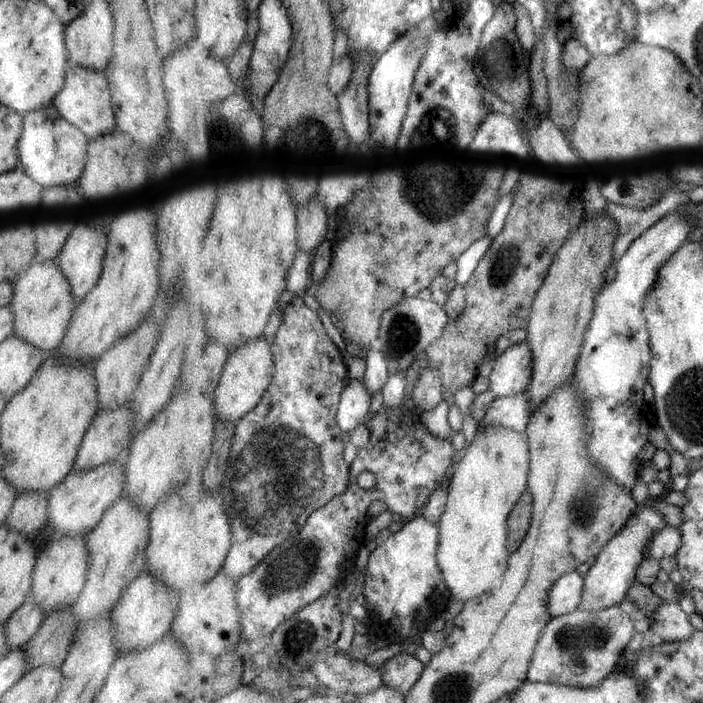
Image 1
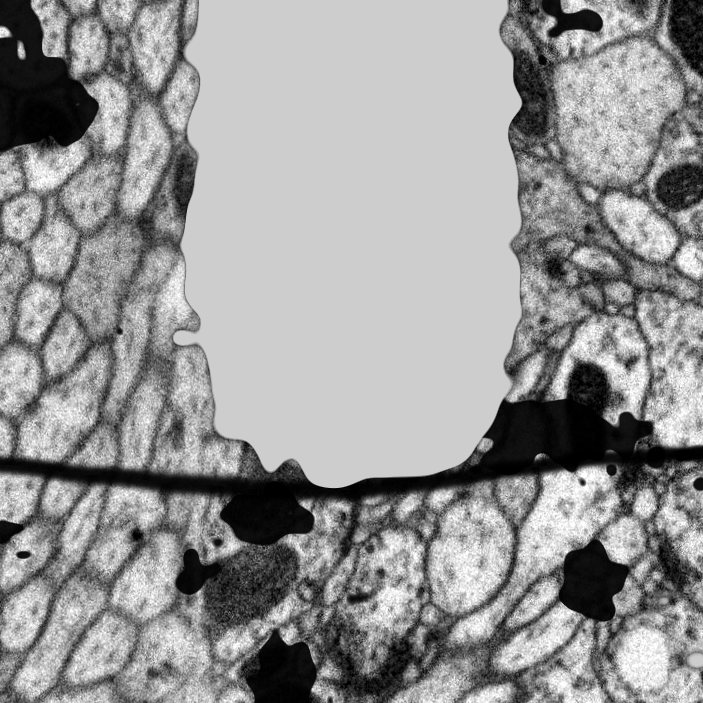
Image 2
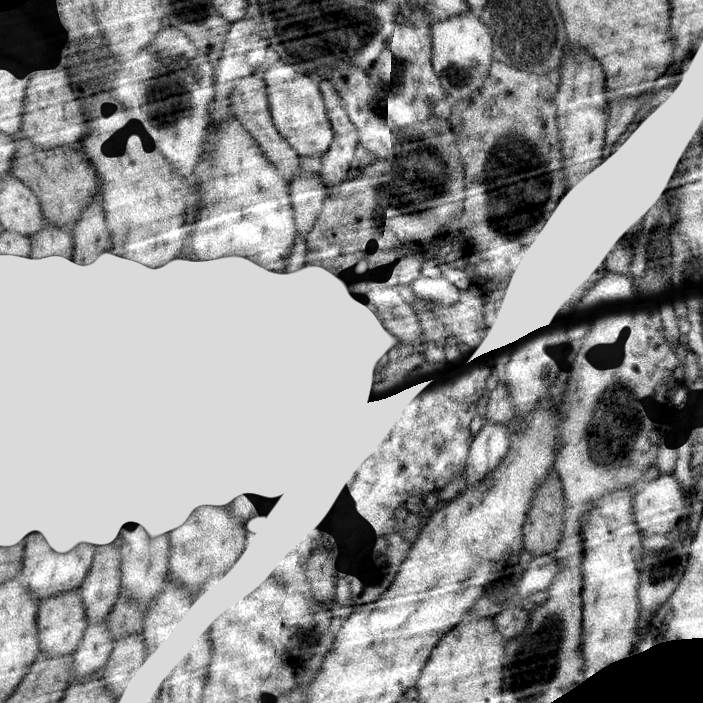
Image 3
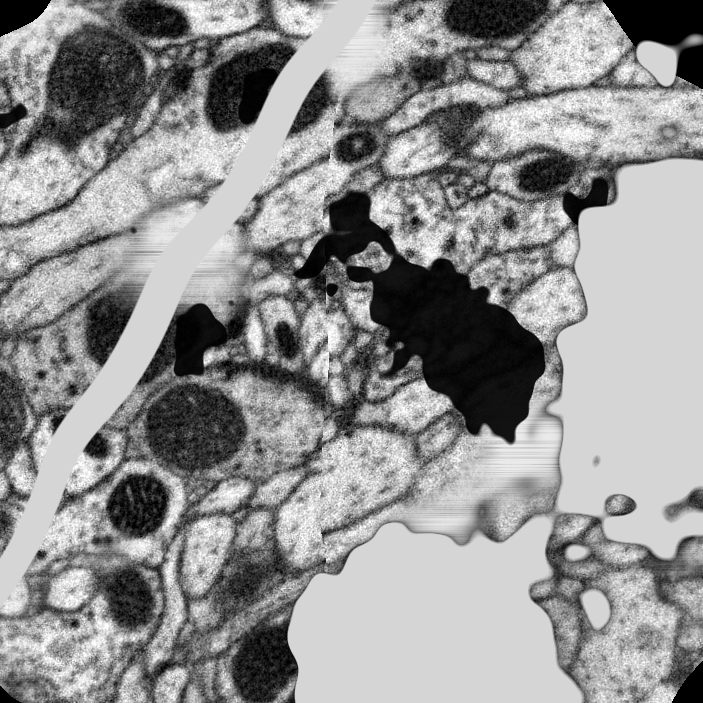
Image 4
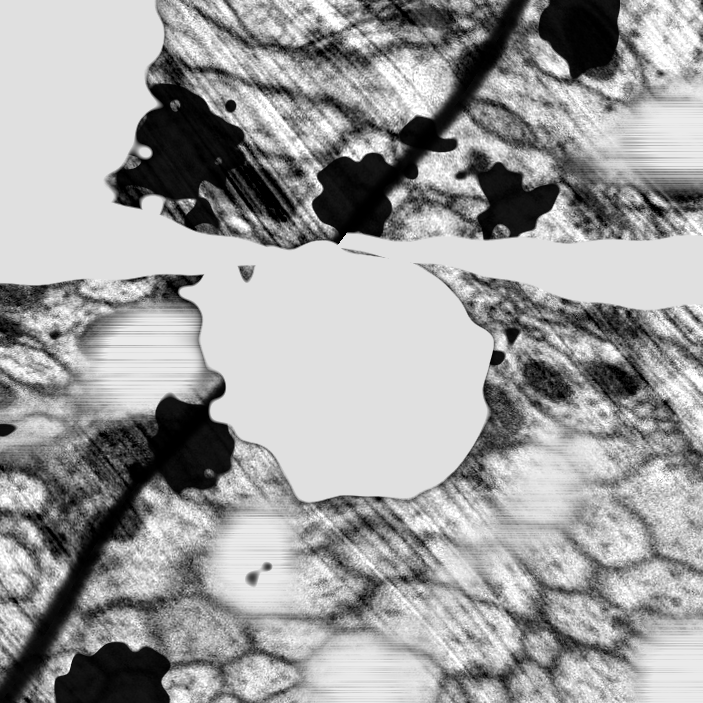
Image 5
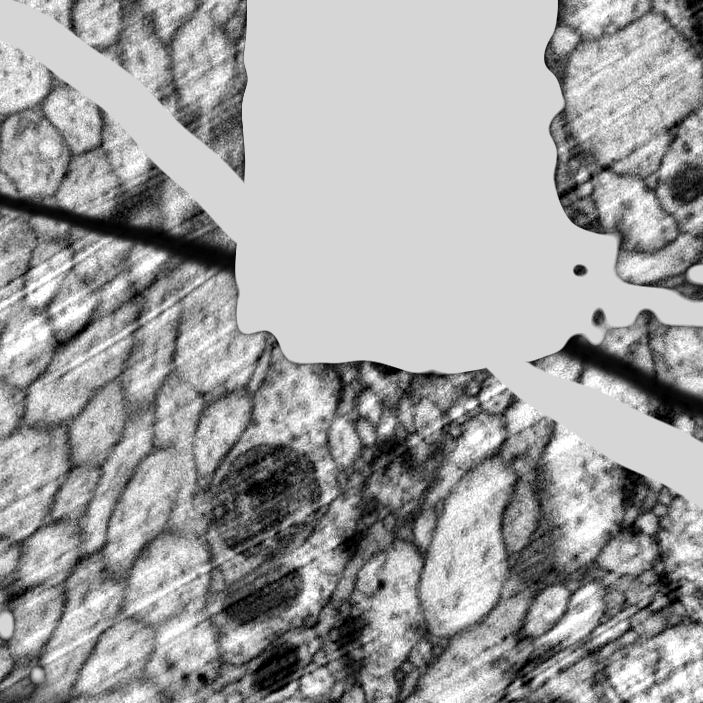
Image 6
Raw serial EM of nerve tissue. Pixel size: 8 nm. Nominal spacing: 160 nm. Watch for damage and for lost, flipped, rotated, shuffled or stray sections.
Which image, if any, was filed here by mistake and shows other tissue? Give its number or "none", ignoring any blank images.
none

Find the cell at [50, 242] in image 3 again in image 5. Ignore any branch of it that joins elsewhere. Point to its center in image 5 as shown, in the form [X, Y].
[255, 677]

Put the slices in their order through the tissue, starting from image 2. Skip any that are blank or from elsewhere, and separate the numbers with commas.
2, 6, 1, 5, 4, 3

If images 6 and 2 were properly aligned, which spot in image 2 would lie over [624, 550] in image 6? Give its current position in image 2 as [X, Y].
[628, 536]

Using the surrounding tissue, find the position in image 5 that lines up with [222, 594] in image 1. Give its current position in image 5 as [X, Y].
[610, 467]

